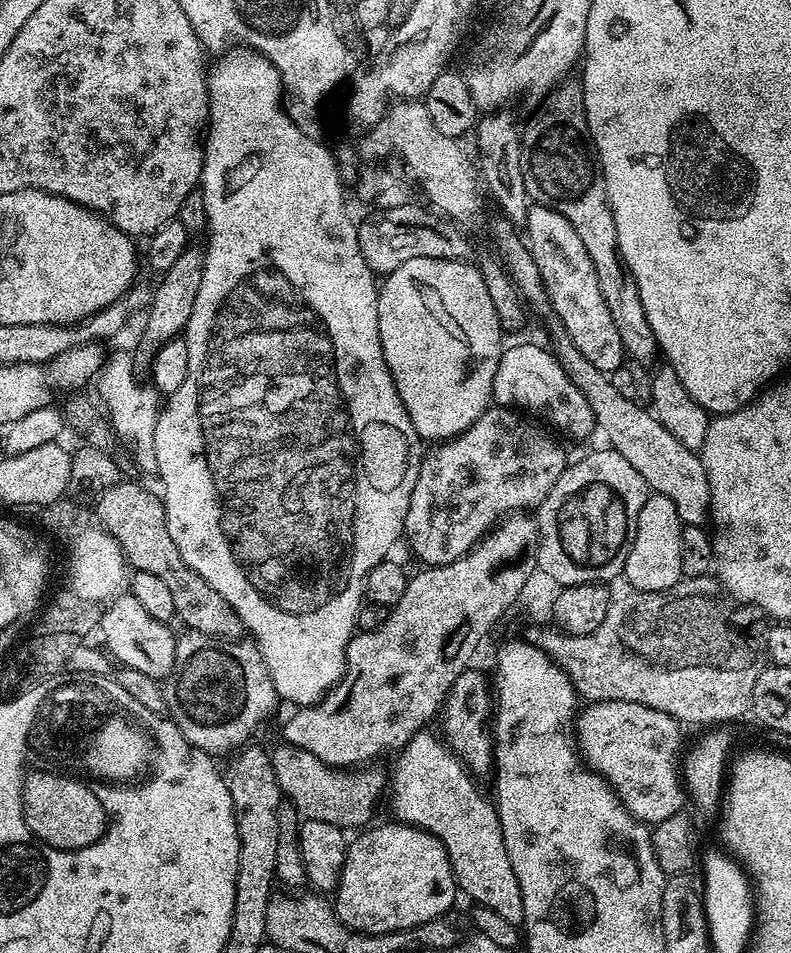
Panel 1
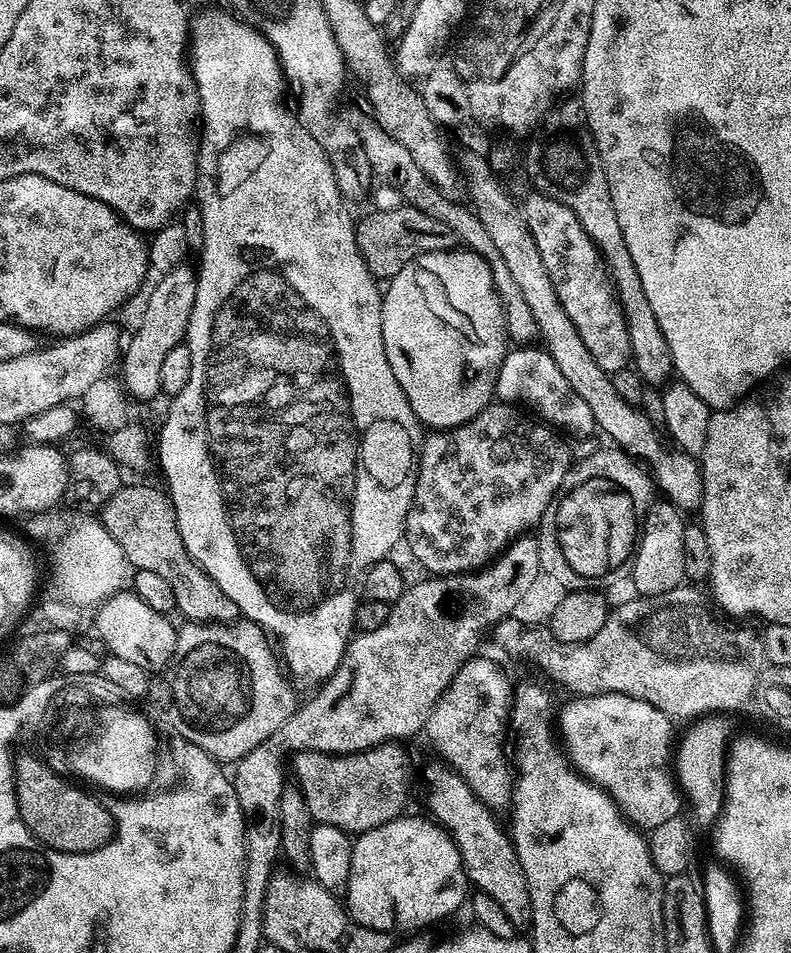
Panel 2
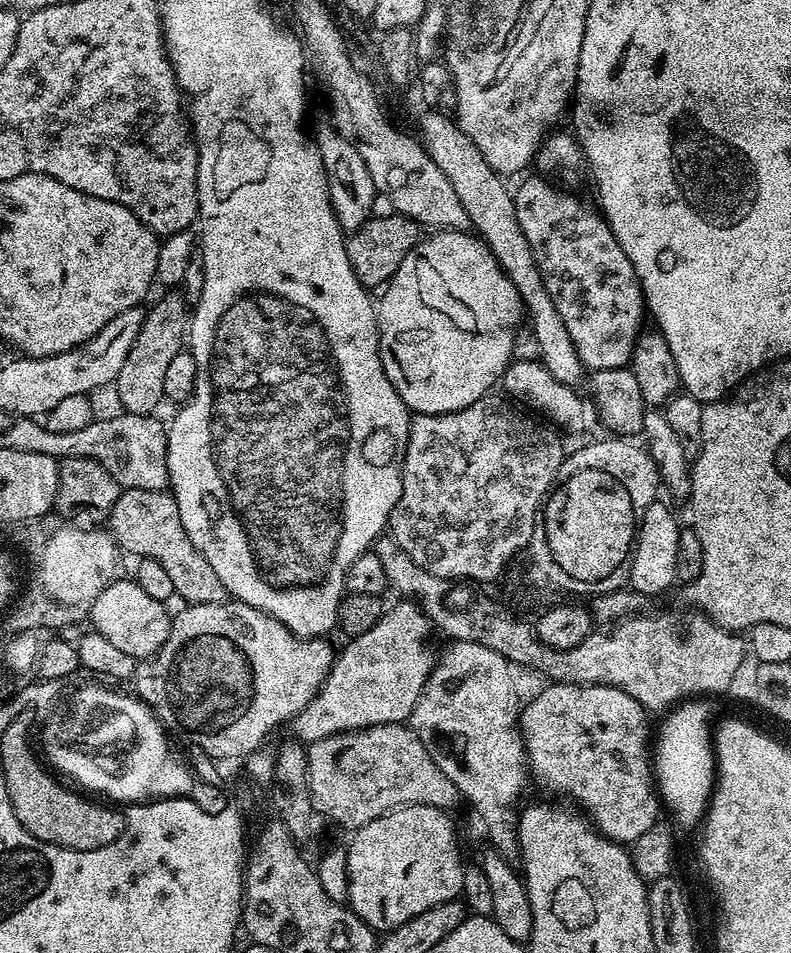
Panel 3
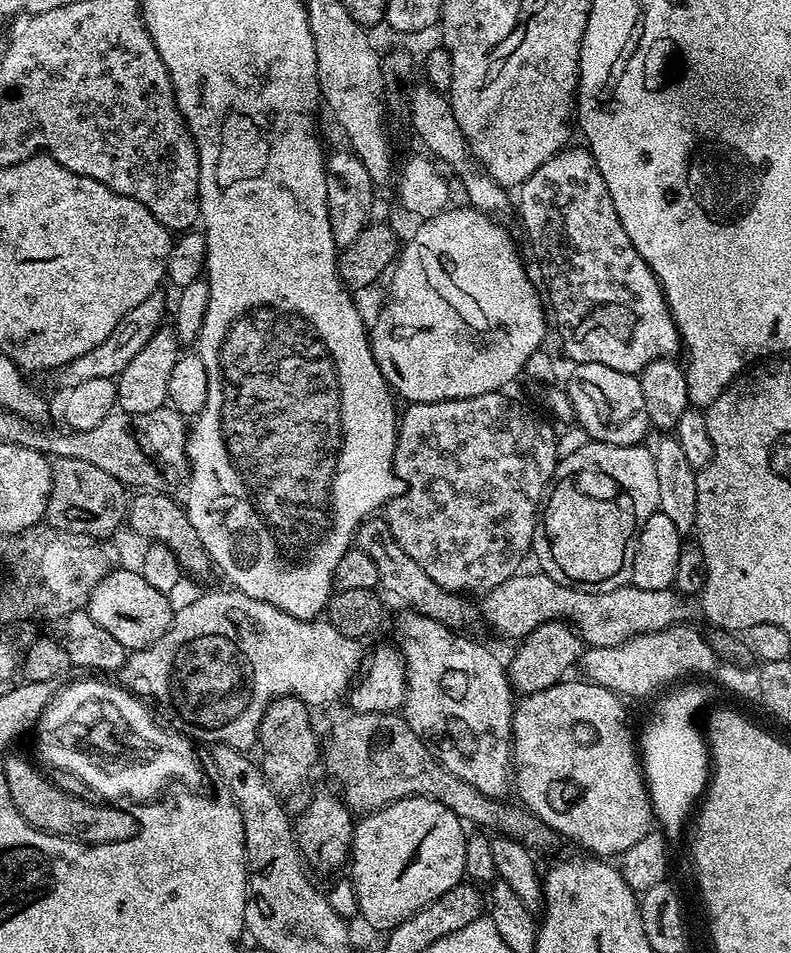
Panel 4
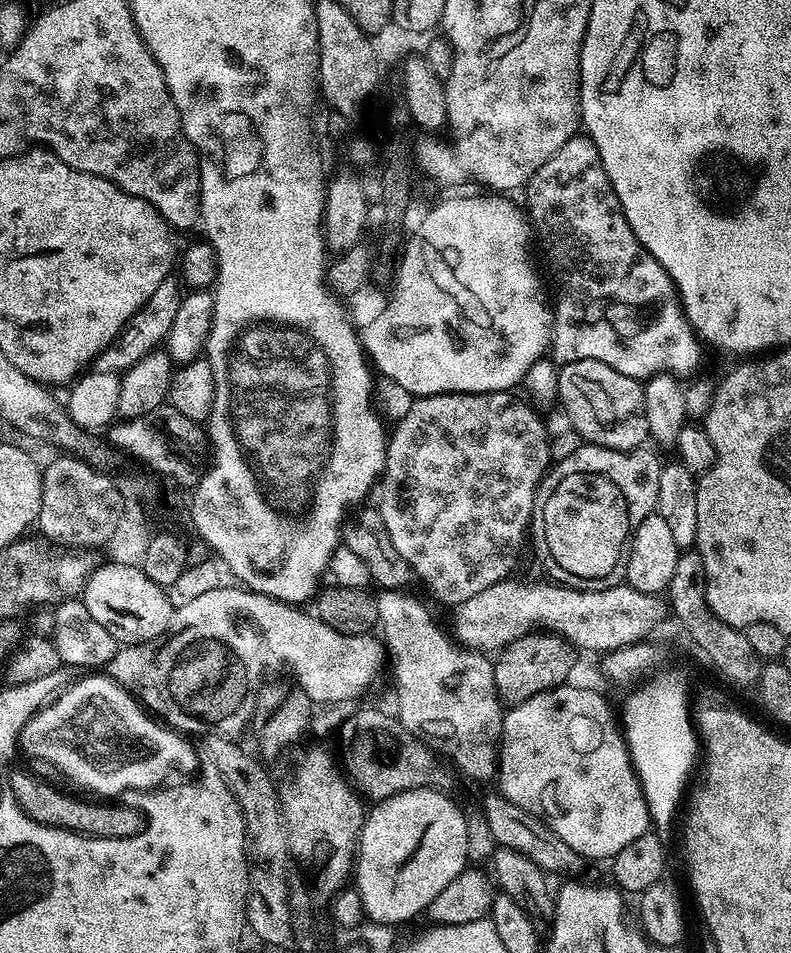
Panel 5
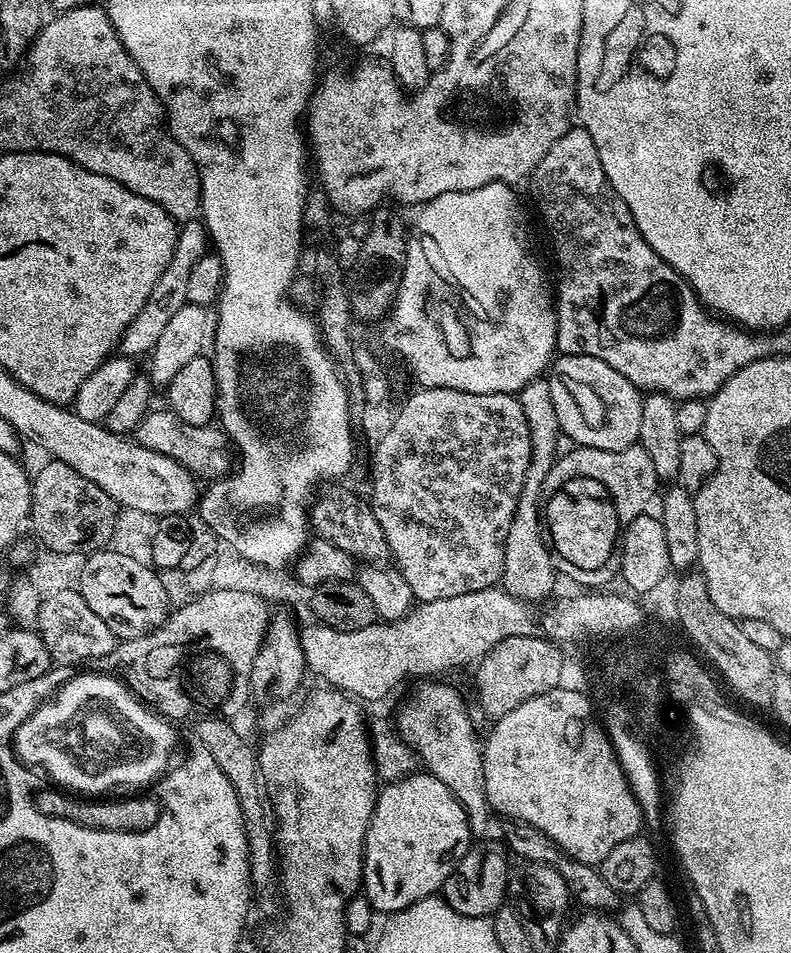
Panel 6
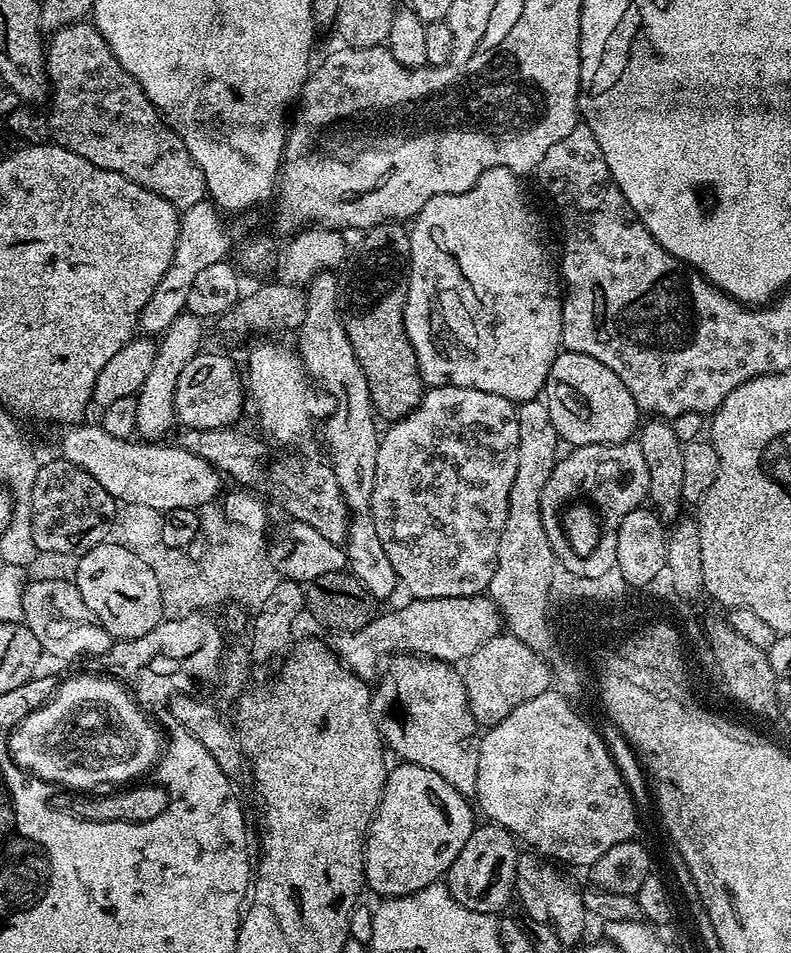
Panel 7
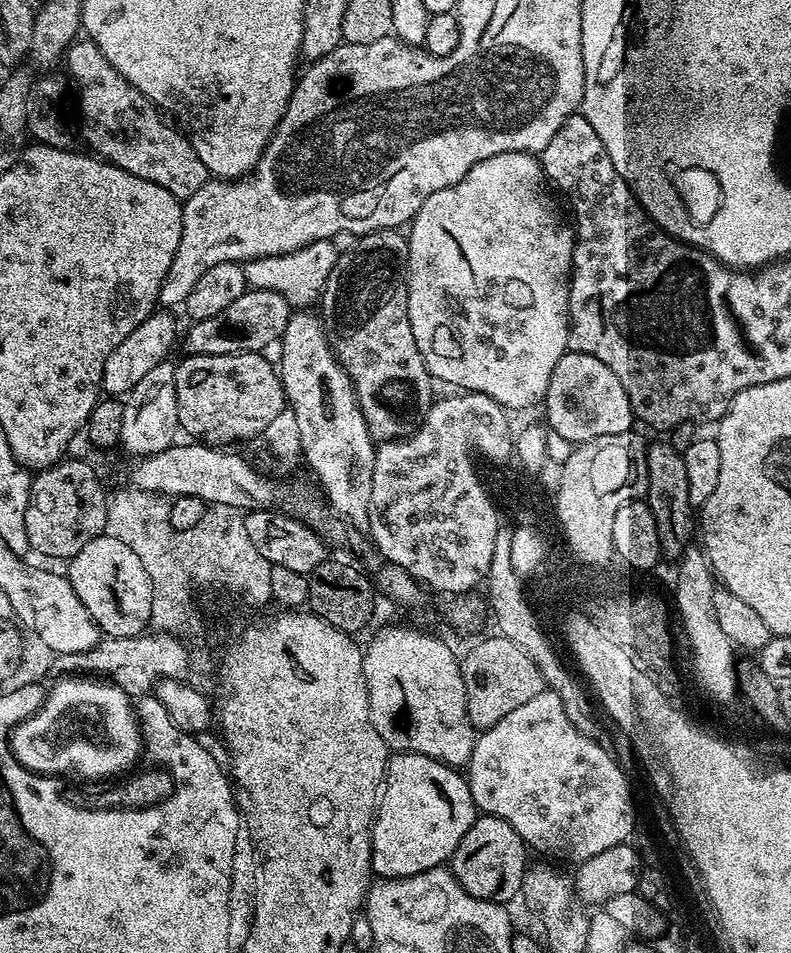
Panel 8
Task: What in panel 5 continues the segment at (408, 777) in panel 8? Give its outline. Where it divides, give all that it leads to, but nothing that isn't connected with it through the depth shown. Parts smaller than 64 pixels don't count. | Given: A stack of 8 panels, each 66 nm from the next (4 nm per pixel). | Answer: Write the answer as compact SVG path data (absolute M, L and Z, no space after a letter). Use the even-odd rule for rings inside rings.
M415 788L375 801L367 809L354 861L354 888L361 894L364 914L369 921L404 924L419 912L427 913L434 898L438 898L438 894L442 894L442 890L464 872L469 863L465 809L459 808L446 793L439 788Z

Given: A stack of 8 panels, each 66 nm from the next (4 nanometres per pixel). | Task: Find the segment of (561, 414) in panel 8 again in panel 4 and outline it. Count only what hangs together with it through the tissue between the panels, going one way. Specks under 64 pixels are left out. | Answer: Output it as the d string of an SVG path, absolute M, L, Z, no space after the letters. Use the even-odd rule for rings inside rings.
M598 362L577 364L571 370L566 393L573 406L575 423L584 428L588 437L601 444L640 444L643 436L650 432L650 425L639 375L610 370L610 366Z

